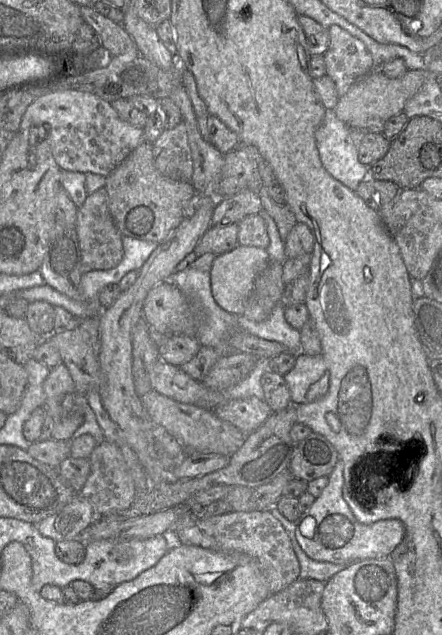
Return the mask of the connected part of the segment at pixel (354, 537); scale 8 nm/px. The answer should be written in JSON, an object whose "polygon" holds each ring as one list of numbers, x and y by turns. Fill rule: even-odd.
{"polygon":[[339,458,321,495,315,499,306,513,294,521,297,542,309,558,321,562,350,565,355,561,390,557,394,549,405,539,404,524,399,519,379,520,369,525,360,523,343,497,343,473,344,463],[307,517,313,517,316,521,316,533,313,538,305,537,300,530,301,523]]}

